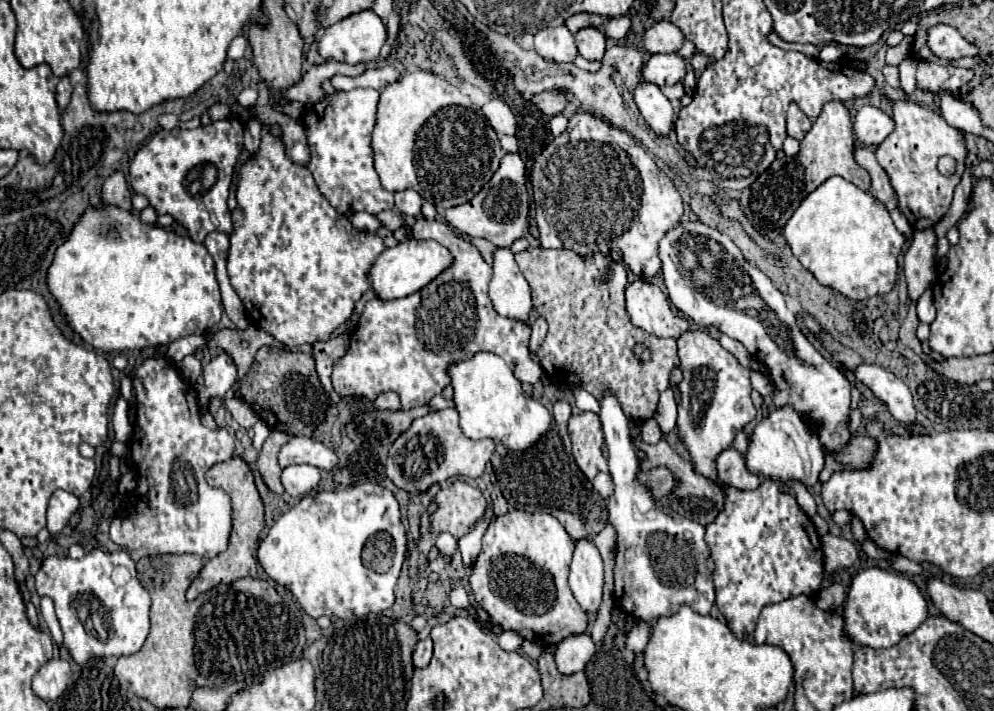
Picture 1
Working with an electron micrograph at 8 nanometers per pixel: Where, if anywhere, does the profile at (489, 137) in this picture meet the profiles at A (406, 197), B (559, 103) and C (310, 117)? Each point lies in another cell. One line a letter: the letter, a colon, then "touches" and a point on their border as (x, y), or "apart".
A: touches (411, 189)
B: apart
C: touches (373, 150)

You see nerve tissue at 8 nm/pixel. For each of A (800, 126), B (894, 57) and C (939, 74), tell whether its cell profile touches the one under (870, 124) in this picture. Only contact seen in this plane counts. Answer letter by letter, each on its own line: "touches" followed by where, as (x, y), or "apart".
A: apart
B: apart
C: apart

